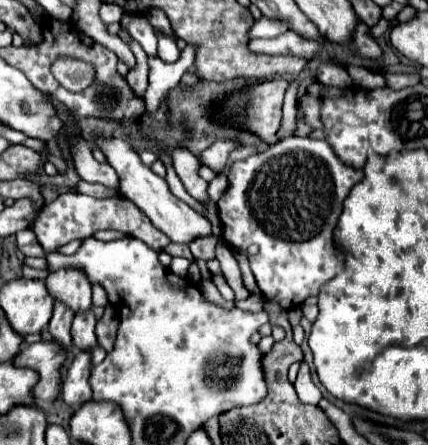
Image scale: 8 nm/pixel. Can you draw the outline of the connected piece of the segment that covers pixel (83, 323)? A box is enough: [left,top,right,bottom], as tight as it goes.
[71,310,97,352]

